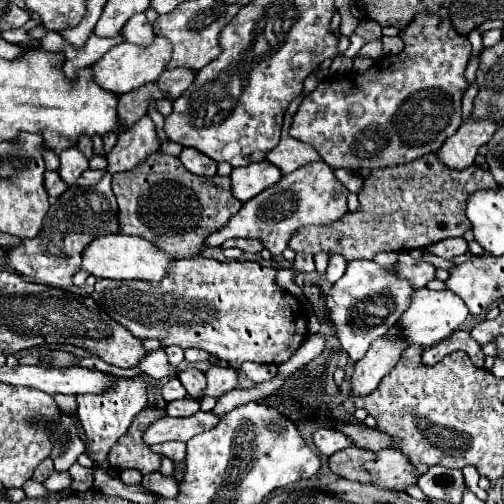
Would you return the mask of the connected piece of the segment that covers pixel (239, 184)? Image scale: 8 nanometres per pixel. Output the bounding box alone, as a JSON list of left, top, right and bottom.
[231,160,281,202]

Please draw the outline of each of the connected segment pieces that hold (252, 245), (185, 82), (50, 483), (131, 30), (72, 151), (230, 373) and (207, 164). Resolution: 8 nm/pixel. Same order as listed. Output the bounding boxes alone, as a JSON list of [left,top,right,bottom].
[[221,238,263,254],[157,68,195,98],[43,472,71,492],[123,12,153,46],[59,148,89,186],[205,366,237,396],[179,148,217,176]]

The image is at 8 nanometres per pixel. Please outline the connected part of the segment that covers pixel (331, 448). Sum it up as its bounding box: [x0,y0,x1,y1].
[313,428,353,456]

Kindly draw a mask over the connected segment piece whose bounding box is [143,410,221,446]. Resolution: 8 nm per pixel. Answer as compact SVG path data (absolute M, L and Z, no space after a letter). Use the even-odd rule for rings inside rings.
M199 410L197 414L193 414L189 418L169 418L169 416L165 416L165 418L153 422L145 430L143 440L151 446L161 444L161 442L169 442L169 440L187 442L195 434L207 432L213 426L217 426L219 420L221 420L221 416L217 416L215 412L203 412L203 410Z

